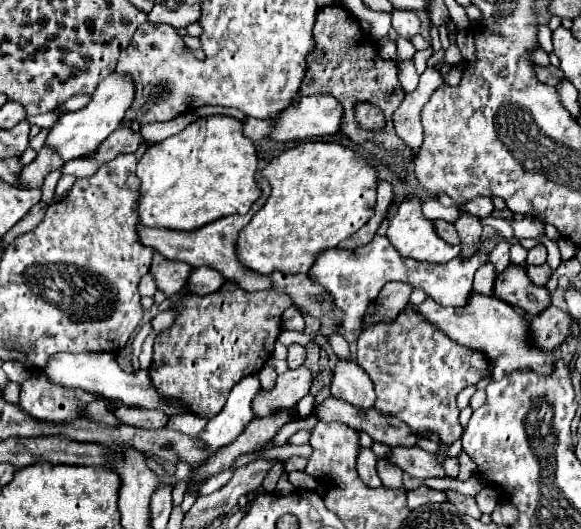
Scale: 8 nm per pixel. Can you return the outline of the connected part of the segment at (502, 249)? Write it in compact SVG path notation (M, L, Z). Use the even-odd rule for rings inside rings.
M502 240L502 242L496 242L496 248L490 252L490 262L492 262L496 274L500 274L504 268L510 266L508 248L510 248L510 244L506 240Z

